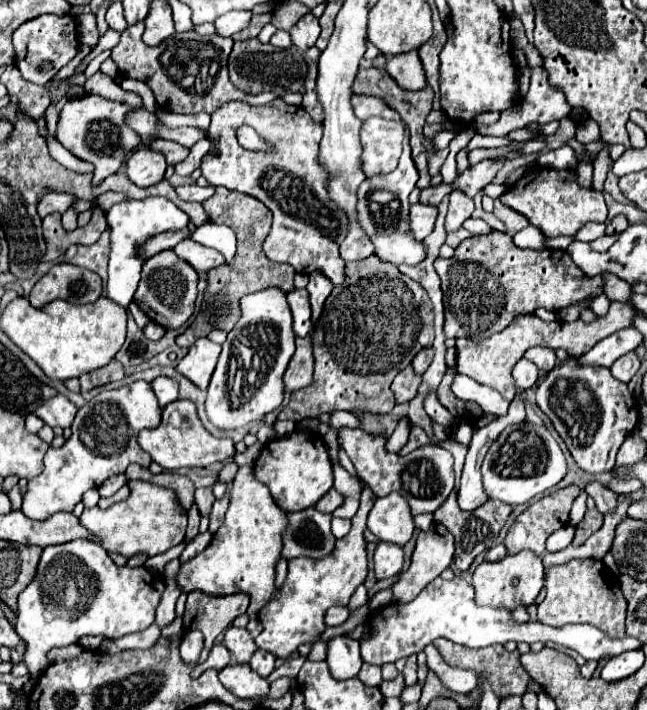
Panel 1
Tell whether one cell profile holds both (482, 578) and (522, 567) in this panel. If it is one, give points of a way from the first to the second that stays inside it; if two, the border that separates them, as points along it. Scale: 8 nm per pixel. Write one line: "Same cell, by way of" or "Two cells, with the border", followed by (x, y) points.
Same cell, by way of (502, 576)

